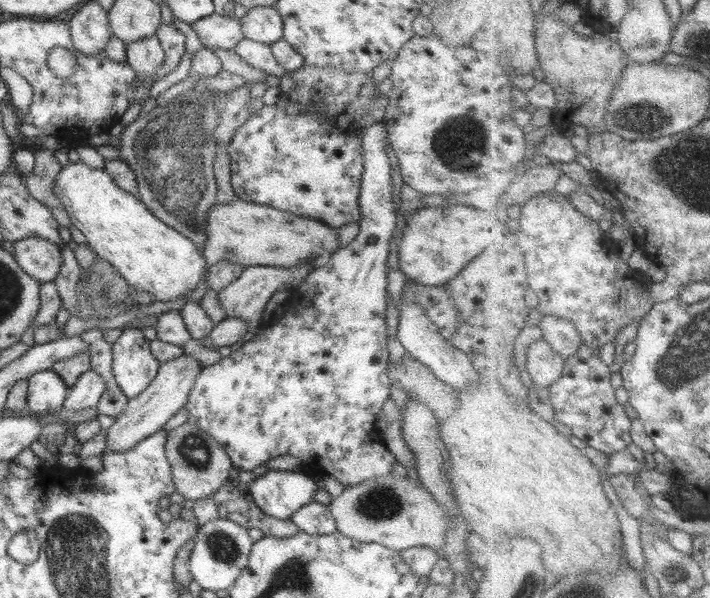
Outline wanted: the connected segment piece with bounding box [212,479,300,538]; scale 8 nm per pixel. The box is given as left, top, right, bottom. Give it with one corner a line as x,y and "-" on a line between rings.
226,480
224,485
213,495
221,519
232,520
246,529
257,528
265,535
278,538
290,538
300,533
290,519
281,521
267,516
250,495
249,484
236,480

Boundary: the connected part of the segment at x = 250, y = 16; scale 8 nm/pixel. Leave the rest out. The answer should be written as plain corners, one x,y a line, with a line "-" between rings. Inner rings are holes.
274,7
248,9
247,14
243,18
240,18
240,23
243,24
245,39
252,42
272,45
274,42
279,42
284,35
284,21
282,21
282,16

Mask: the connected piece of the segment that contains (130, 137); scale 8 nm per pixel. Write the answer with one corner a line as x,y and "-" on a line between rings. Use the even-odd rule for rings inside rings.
195,87
180,92
173,100
164,106
156,106
142,118
128,124
120,136
118,159
127,162
135,172
138,183
137,197
147,206
152,214
184,234
196,244
202,252
206,242
206,216
208,210
216,204
218,188
214,178
212,165
216,158
216,138
214,127
220,122
217,120
216,94
202,91

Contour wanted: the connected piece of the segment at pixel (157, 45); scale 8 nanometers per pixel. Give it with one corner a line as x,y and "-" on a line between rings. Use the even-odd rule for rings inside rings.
151,38
127,45
126,63
138,74
140,82
152,78
164,64
164,50
160,38

